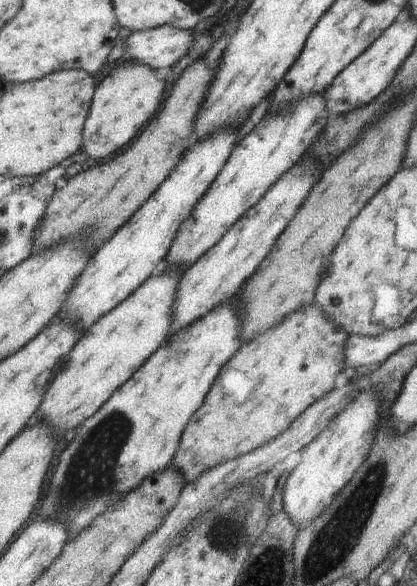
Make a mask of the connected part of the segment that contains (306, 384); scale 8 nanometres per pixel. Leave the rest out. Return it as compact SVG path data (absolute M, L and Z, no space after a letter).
M311 303L301 311L287 315L279 325L275 325L275 329L268 329L250 339L249 343L242 344L229 363L223 366L215 387L211 388L205 403L195 412L183 432L172 464L179 473L183 473L185 485L197 481L203 473L221 463L267 445L286 432L294 419L314 401L329 393L333 389L335 375L343 370L343 343L347 336L343 328L335 327L333 321L325 319L323 311Z

